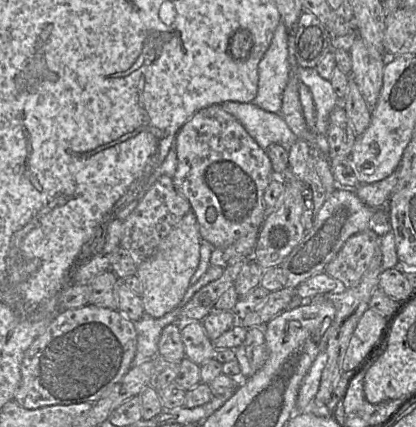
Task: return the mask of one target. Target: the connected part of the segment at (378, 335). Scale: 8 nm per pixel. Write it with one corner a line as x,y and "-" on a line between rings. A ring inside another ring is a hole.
369,308
360,318
343,357
341,371
354,373
381,340
387,319

